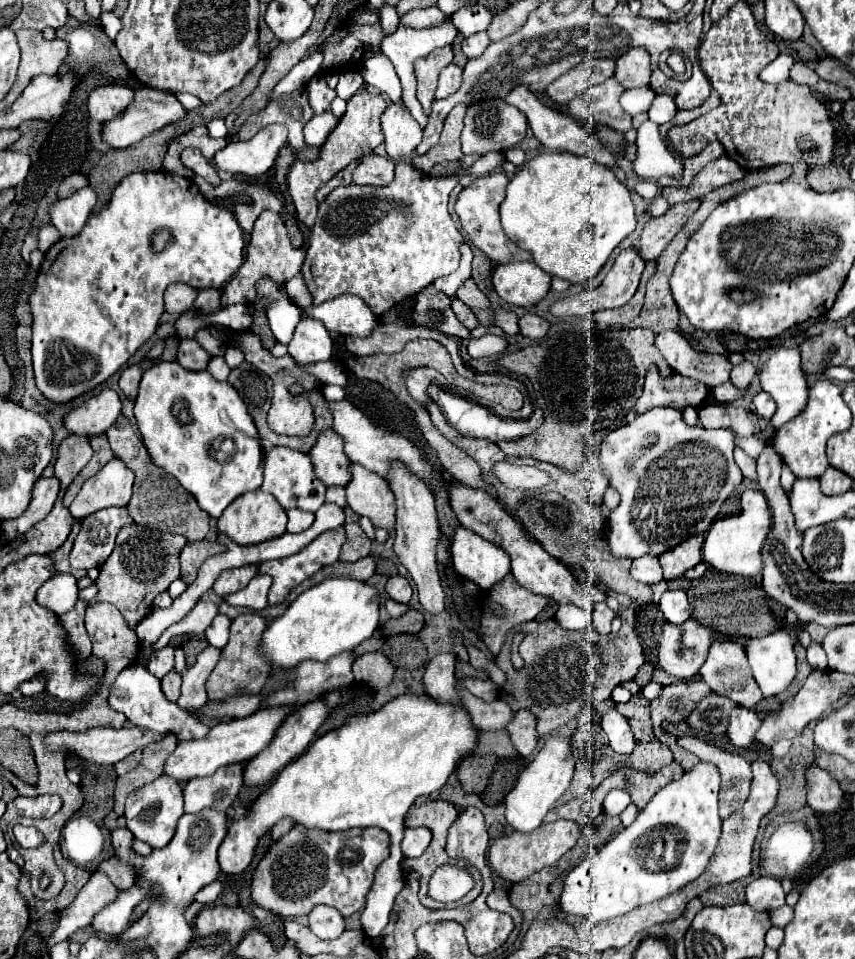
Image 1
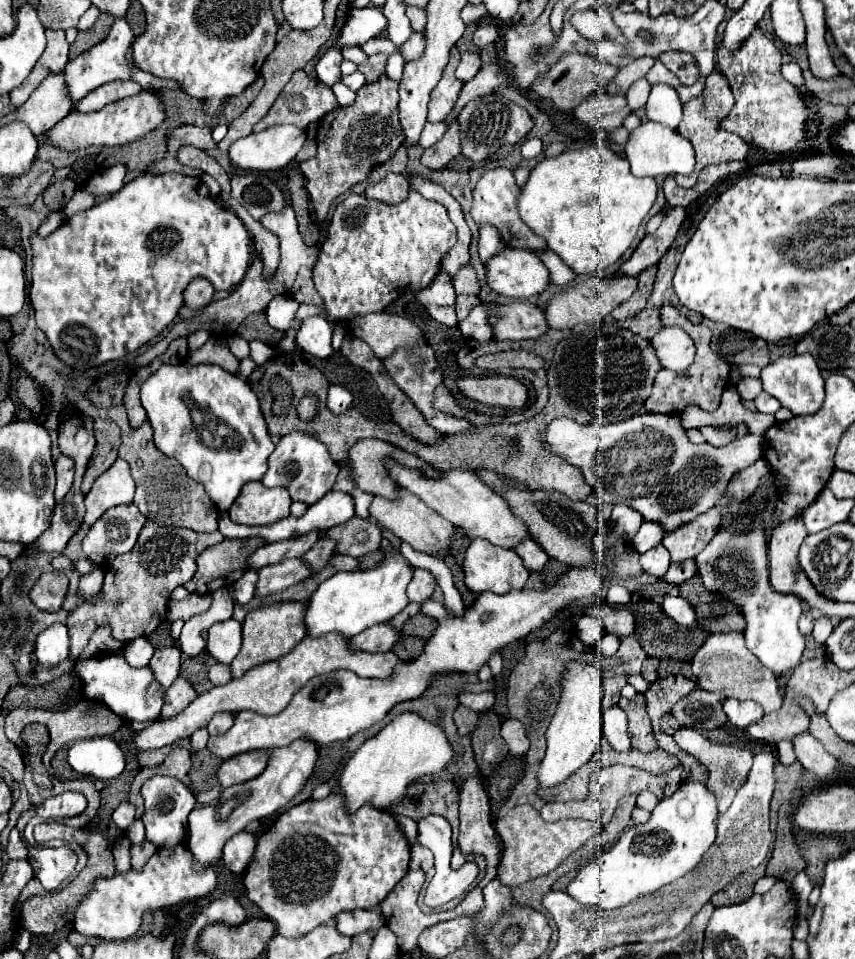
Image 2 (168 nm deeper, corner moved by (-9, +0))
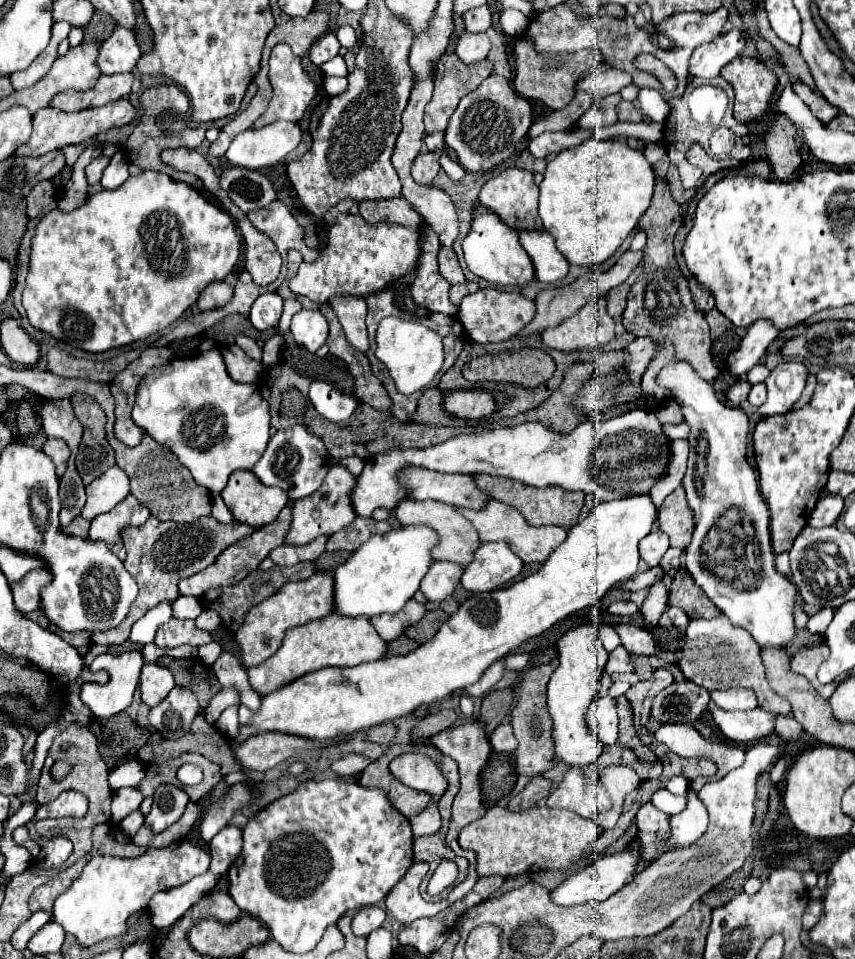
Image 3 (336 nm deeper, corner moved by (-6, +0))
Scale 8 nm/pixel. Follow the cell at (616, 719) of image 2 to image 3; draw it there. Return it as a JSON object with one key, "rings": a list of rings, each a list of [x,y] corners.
{"rings":[[[595,697],[589,713],[587,713],[589,729],[601,739],[603,745],[615,745],[619,735],[619,721],[617,721],[617,703],[613,697]]]}

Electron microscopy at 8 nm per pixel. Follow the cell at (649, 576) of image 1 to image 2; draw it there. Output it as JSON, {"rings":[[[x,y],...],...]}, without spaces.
{"rings":[[[660,543],[660,545],[648,549],[646,553],[640,555],[640,565],[642,565],[642,569],[646,573],[650,573],[654,577],[662,577],[668,571],[668,567],[670,567],[670,553]]]}

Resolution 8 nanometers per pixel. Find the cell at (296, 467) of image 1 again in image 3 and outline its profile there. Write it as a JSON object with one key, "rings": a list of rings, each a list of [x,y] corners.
{"rings":[[[289,427],[275,431],[263,459],[257,463],[257,467],[253,467],[253,473],[263,485],[281,487],[291,499],[303,499],[321,487],[321,481],[325,479],[331,465],[333,461],[327,447],[321,439],[317,439],[317,435],[309,431],[309,427]]]}

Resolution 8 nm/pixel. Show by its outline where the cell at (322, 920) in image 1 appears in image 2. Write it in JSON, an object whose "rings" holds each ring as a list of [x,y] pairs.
{"rings":[[[356,909],[356,911],[344,911],[336,917],[338,931],[348,937],[354,937],[354,935],[366,933],[366,931],[376,931],[382,925],[384,925],[384,917],[376,911]]]}

